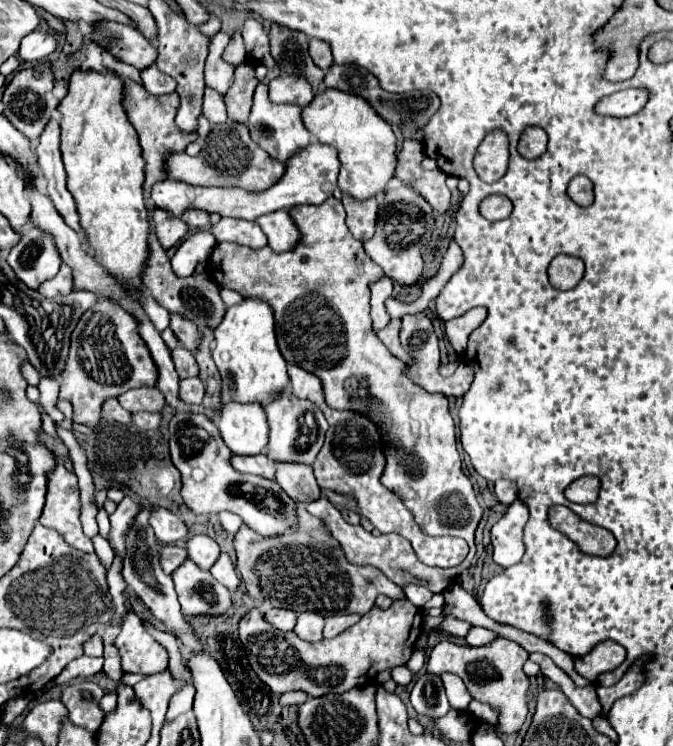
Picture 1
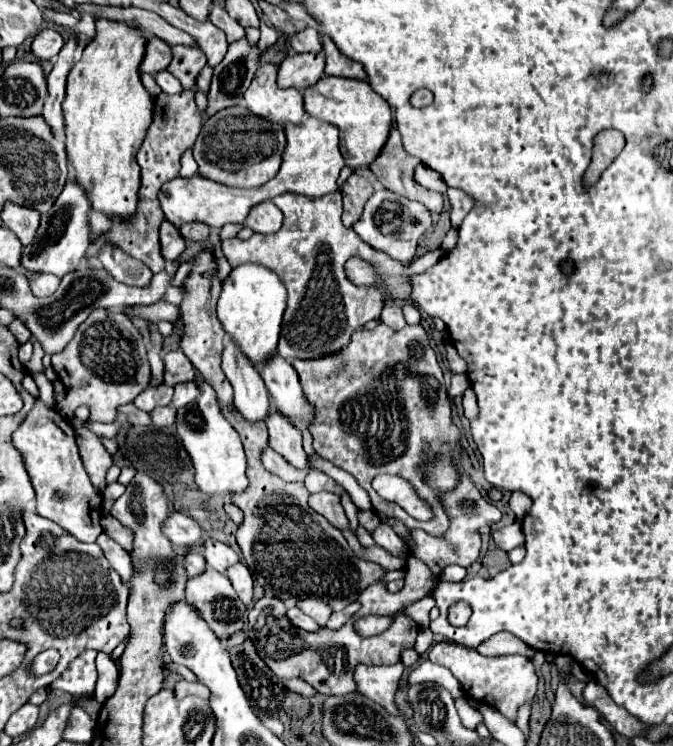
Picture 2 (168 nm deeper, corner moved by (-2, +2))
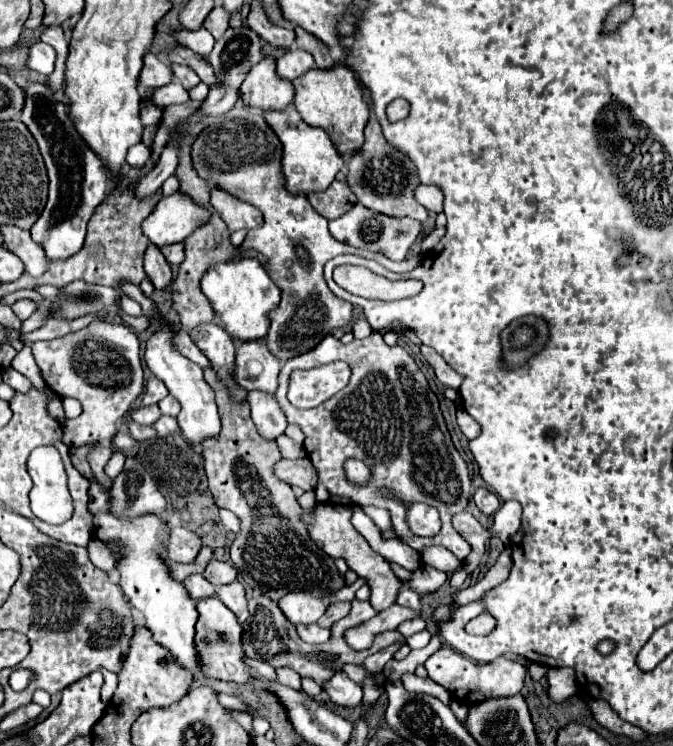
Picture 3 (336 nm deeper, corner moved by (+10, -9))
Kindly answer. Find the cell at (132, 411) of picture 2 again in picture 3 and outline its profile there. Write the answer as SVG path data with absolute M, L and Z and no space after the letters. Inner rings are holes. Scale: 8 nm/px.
M128 422L128 428L130 428L132 438L134 438L134 440L138 440L138 442L148 440L148 438L152 438L152 436L156 434L152 426L140 426L140 424L136 424L136 422Z

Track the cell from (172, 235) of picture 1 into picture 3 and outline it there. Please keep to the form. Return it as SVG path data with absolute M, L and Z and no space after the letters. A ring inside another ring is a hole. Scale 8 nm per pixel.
M150 244L144 256L144 270L148 274L148 278L152 280L154 288L164 288L172 282L172 268L168 264L168 260L164 258L164 254L160 252L158 246Z

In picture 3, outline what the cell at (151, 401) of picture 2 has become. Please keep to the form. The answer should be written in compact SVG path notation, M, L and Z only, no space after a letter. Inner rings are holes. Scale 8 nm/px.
M158 404L140 406L140 408L132 414L132 420L138 422L138 424L154 424L158 418L160 418L160 408L158 408Z

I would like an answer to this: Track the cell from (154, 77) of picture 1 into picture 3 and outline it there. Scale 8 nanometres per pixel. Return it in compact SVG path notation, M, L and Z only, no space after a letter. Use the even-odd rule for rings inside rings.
M174 80L162 88L152 90L152 102L160 108L170 106L170 104L182 104L188 100L188 92L184 88L180 88L180 84Z

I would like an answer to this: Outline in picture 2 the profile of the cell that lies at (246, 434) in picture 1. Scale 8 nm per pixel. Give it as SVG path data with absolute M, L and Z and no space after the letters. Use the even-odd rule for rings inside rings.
M228 341L222 351L222 371L234 387L234 407L244 415L244 419L266 419L270 413L268 389L258 369L236 349L236 345L232 345L232 341Z

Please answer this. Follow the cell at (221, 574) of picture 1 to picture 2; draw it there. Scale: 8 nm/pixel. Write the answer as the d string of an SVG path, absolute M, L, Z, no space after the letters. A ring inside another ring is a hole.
M238 563L238 565L232 565L228 571L226 571L228 579L232 581L240 601L244 605L250 605L252 601L252 575L248 571L248 567L244 563Z

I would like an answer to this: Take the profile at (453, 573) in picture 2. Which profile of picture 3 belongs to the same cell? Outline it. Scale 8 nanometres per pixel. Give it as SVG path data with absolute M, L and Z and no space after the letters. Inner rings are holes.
M392 562L390 568L392 568L392 572L400 580L408 580L408 584L410 584L412 590L420 588L420 592L434 592L434 590L438 590L448 580L448 576L444 572L438 572L438 570L428 568L428 566L420 566L414 572L406 572L402 566L398 566L398 564Z

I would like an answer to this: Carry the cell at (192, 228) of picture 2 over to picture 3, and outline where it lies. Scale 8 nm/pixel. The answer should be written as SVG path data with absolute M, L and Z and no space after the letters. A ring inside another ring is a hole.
M178 242L178 244L168 244L168 246L164 246L162 248L162 254L166 256L166 260L170 262L170 264L182 264L182 260L184 260L184 244L182 242Z

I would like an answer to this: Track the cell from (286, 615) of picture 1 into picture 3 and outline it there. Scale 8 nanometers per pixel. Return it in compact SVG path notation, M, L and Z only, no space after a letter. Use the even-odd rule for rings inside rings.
M310 624L310 626L296 626L296 632L298 636L308 642L308 644L320 644L320 642L326 642L330 638L330 630L326 628L320 628L318 624Z

